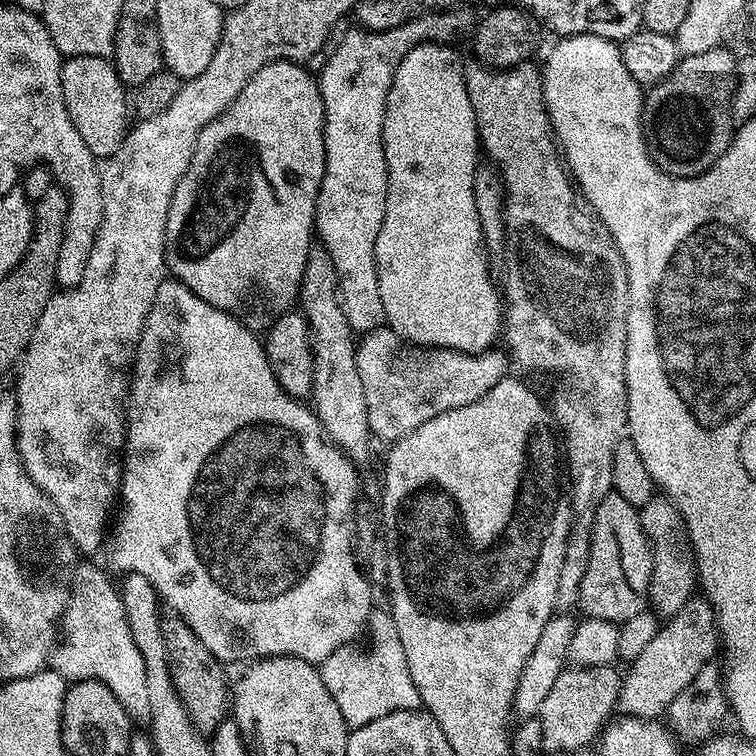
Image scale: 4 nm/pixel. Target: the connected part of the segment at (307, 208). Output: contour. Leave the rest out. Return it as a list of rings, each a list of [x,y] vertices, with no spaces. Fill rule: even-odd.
[[[276,60],[273,64],[262,66],[246,86],[242,86],[242,94],[234,98],[234,102],[214,122],[210,122],[198,134],[198,142],[194,146],[194,158],[190,158],[190,166],[186,174],[178,182],[172,195],[170,210],[166,218],[166,242],[164,258],[166,268],[175,279],[180,280],[202,302],[214,306],[218,310],[228,312],[240,324],[245,324],[251,332],[257,334],[267,330],[282,313],[289,311],[297,303],[300,295],[302,274],[306,270],[306,262],[314,251],[314,229],[316,227],[316,199],[322,186],[322,178],[326,170],[326,150],[324,149],[324,103],[320,86],[315,75],[307,72],[305,65],[291,60]]]

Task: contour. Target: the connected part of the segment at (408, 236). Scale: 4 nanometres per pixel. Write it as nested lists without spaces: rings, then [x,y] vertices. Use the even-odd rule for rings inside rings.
[[[423,43],[414,46],[402,58],[392,79],[392,85],[384,107],[382,122],[382,142],[384,157],[388,167],[388,193],[386,194],[386,218],[382,218],[382,230],[378,230],[378,242],[374,246],[376,255],[376,273],[378,274],[378,290],[382,294],[384,319],[387,327],[393,328],[404,340],[412,344],[422,344],[426,348],[452,348],[456,352],[487,352],[502,332],[502,296],[498,284],[492,281],[492,272],[488,269],[490,253],[484,247],[482,226],[478,220],[478,206],[474,200],[474,178],[479,157],[482,152],[480,131],[476,129],[474,106],[470,106],[470,97],[466,95],[464,81],[464,64],[447,43]]]

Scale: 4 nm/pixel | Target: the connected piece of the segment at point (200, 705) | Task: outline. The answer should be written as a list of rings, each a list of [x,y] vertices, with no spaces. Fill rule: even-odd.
[[[169,615],[161,619],[160,629],[162,638],[166,642],[166,654],[168,655],[168,665],[170,666],[170,678],[174,678],[174,690],[178,698],[182,698],[182,706],[186,706],[186,714],[190,714],[190,722],[202,734],[210,734],[226,718],[226,713],[230,708],[230,680],[224,673],[225,665],[206,646],[202,646],[202,638],[190,630],[186,622],[182,622],[179,616]]]

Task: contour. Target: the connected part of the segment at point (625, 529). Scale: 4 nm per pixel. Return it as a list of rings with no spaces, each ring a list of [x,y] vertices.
[[[610,491],[606,494],[606,498],[602,498],[602,502],[598,502],[598,510],[594,514],[590,558],[586,566],[586,574],[582,574],[579,611],[584,611],[585,617],[593,616],[617,626],[622,625],[649,607],[647,594],[651,577],[652,547],[648,544],[646,534],[642,530],[640,513],[634,506],[630,506],[630,502],[626,502],[626,498],[622,498],[622,494]]]

